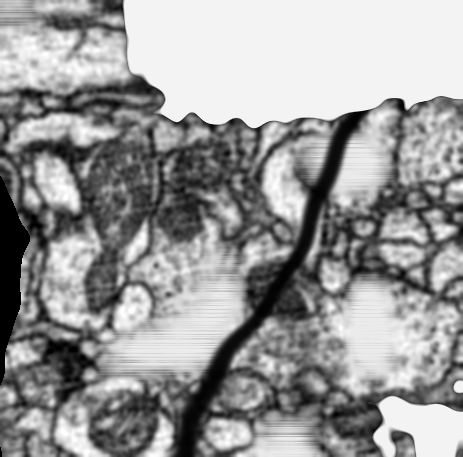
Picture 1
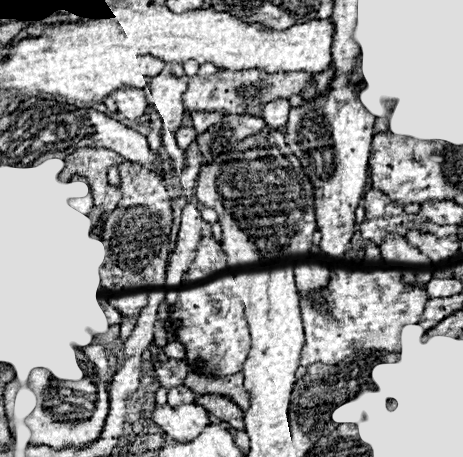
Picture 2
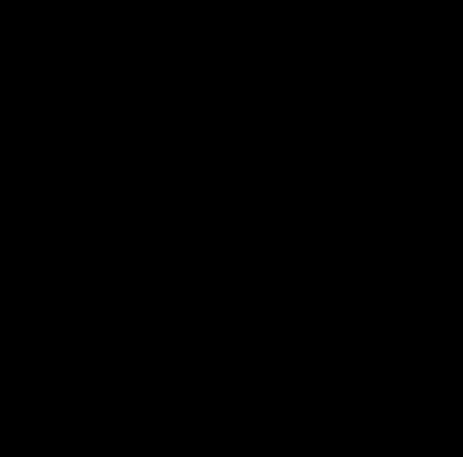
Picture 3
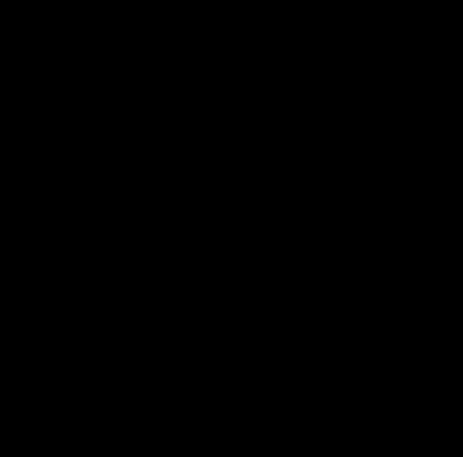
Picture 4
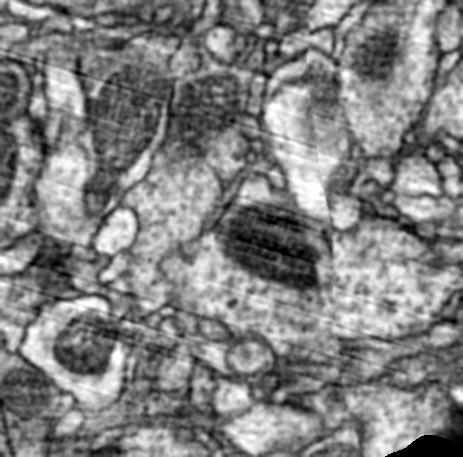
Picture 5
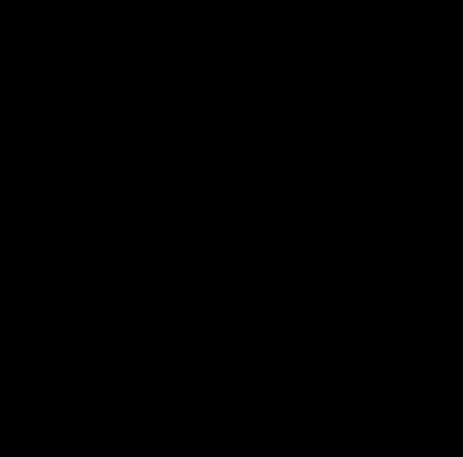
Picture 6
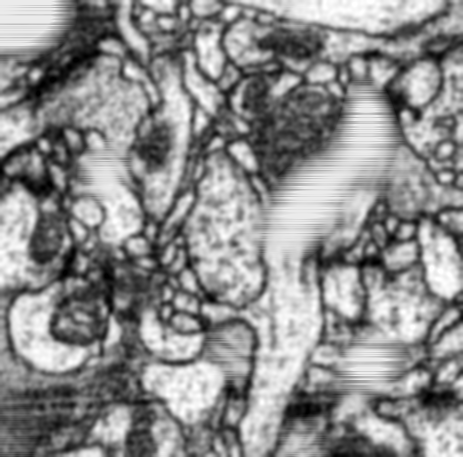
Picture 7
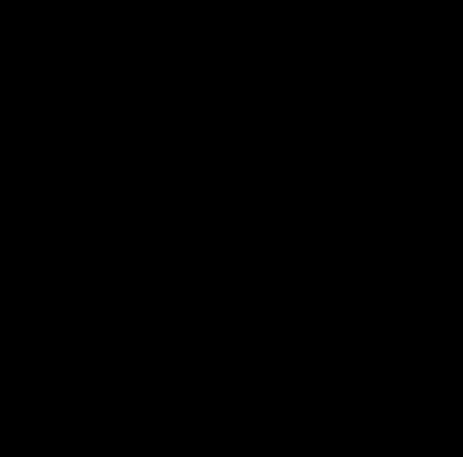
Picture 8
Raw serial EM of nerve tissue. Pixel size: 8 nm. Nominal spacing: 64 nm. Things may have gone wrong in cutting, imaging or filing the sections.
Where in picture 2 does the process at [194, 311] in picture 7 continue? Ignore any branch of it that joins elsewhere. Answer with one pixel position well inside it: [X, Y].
[170, 374]

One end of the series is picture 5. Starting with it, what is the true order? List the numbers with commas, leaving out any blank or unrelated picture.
5, 1, 2, 7

